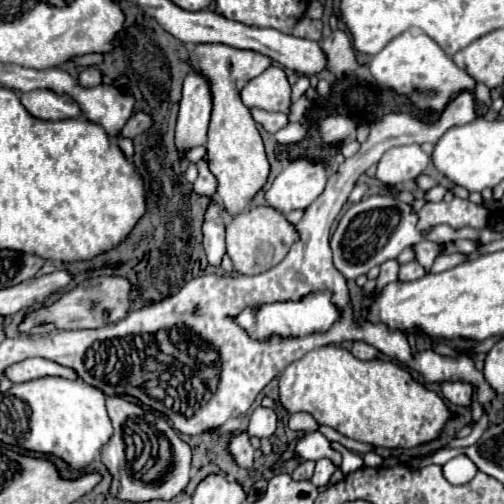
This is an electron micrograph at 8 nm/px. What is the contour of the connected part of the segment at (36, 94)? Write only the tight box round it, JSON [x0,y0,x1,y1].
[20,89,80,119]

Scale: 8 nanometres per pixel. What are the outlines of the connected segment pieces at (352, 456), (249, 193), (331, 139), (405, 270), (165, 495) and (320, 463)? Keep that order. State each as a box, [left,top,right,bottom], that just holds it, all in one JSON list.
[[332,443,363,475],[188,45,274,217],[320,114,356,143],[398,261,426,281],[102,395,190,501],[312,459,338,487]]

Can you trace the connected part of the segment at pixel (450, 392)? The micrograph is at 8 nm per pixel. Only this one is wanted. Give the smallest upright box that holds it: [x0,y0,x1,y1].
[442,381,472,405]

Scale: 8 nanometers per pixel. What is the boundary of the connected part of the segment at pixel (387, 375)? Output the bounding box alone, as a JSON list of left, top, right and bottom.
[280,345,456,449]

